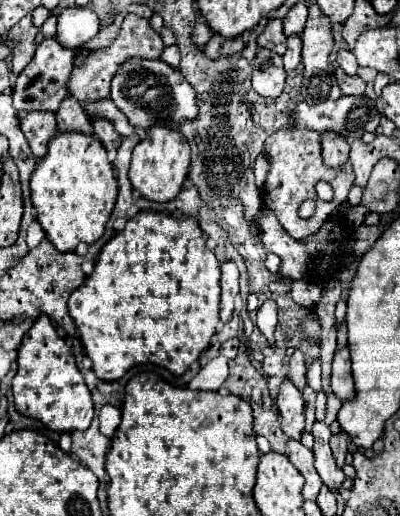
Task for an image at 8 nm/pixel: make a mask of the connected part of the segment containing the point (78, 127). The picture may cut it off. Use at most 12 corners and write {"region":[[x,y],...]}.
{"region":[[65,98],[55,116],[59,132],[93,134],[87,112]]}

